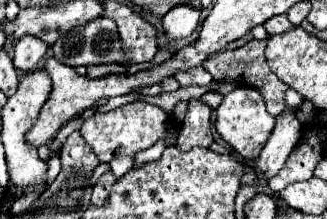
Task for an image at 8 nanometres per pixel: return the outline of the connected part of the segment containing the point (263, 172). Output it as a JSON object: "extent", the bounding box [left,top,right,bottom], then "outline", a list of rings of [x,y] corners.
{"extent":[253,111,301,179],"outline":[[[289,111],[281,113],[277,117],[271,137],[267,139],[267,145],[263,147],[261,155],[255,161],[253,171],[257,173],[257,177],[271,179],[273,175],[277,175],[285,165],[289,153],[293,151],[293,145],[297,145],[299,139],[301,139],[301,123],[297,121],[297,115]]]}

